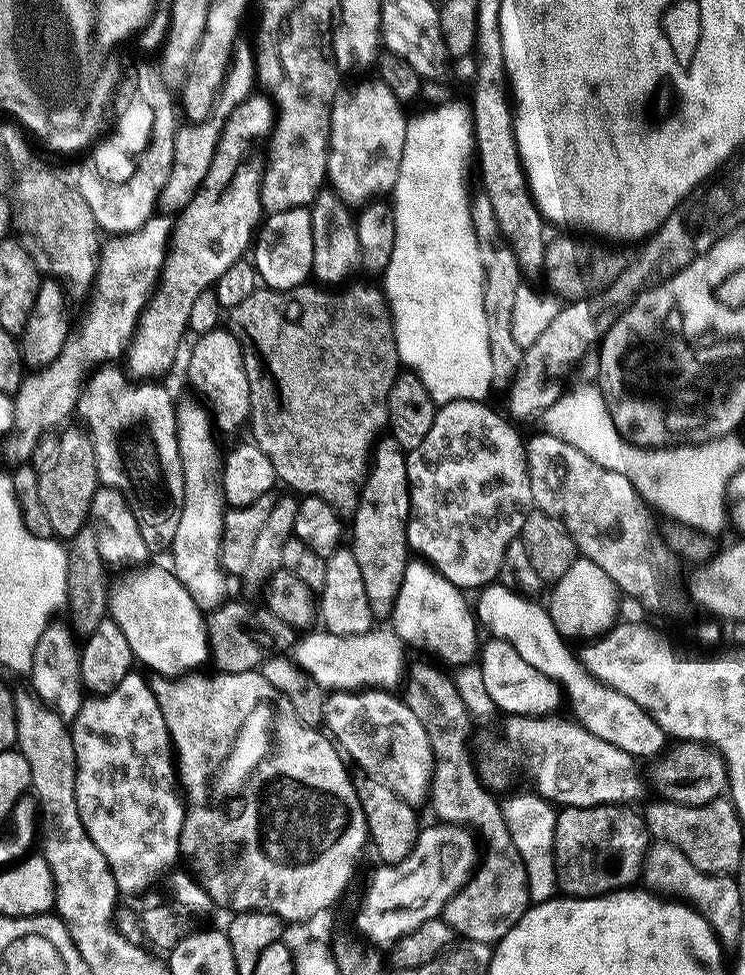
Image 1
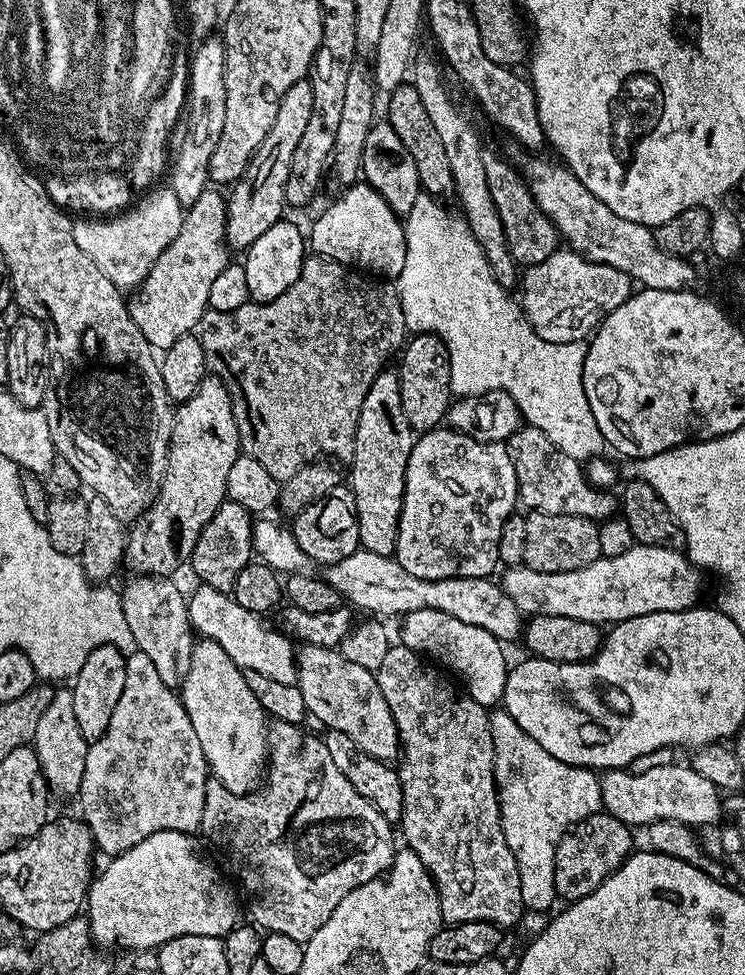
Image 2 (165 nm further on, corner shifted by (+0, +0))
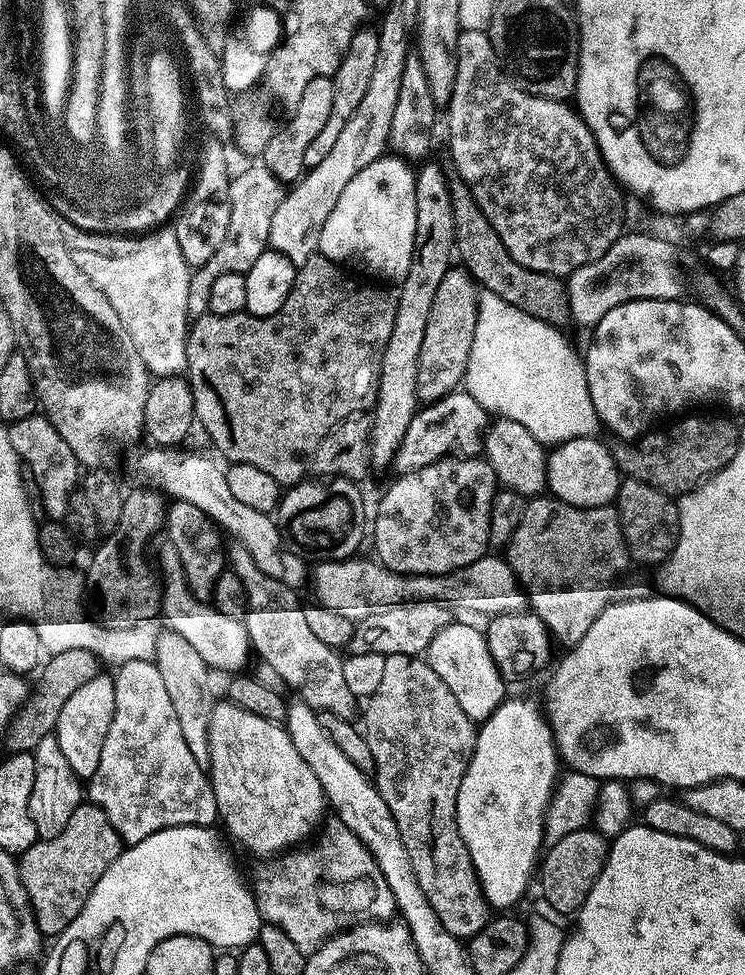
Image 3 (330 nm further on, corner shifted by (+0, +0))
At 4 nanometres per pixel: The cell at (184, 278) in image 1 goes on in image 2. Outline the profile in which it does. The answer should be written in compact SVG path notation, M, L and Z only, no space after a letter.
M305 78L294 82L294 86L286 90L276 111L274 122L270 126L270 134L266 134L266 138L258 146L244 172L244 177L231 185L229 192L232 193L227 193L224 240L229 249L247 250L266 230L269 230L270 226L280 222L285 215L284 195L286 178L290 178L290 162L294 158L294 150L298 150L302 133L306 131L306 122L310 122L313 104L311 79Z

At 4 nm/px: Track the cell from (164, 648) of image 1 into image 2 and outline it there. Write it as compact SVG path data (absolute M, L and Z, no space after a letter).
M197 639L192 645L192 657L180 692L184 709L198 734L202 754L208 759L209 773L239 796L247 796L261 787L268 762L269 717L246 686L244 669L240 668L218 646L218 642Z

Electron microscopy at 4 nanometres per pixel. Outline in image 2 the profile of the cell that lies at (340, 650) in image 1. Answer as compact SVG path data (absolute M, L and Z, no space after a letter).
M200 584L197 589L188 600L188 617L203 639L218 642L218 646L222 646L245 672L263 674L265 678L274 678L274 682L297 683L298 652L285 633L275 627L267 628L257 613L238 606L235 595L214 590L208 584Z

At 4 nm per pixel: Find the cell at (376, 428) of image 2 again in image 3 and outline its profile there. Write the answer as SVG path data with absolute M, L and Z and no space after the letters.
M421 163L416 173L416 229L414 230L414 254L410 262L410 270L404 280L399 281L400 292L395 293L396 313L394 314L394 330L390 330L390 342L386 342L386 350L380 359L380 377L376 379L376 402L370 412L372 434L368 438L368 454L373 465L384 468L396 459L398 446L402 438L406 438L406 430L418 411L416 391L418 390L418 354L422 350L422 338L426 334L426 318L430 314L430 306L434 302L434 294L438 294L438 282L448 272L454 260L456 231L452 217L452 195L450 182L444 178L443 172L436 164Z

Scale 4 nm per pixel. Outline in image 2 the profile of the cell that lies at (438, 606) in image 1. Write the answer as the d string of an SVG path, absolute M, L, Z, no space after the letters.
M420 609L402 619L400 642L425 657L438 660L463 678L467 695L480 705L495 707L504 696L508 677L508 661L502 650L503 643L484 628L466 624L454 616L434 609Z

